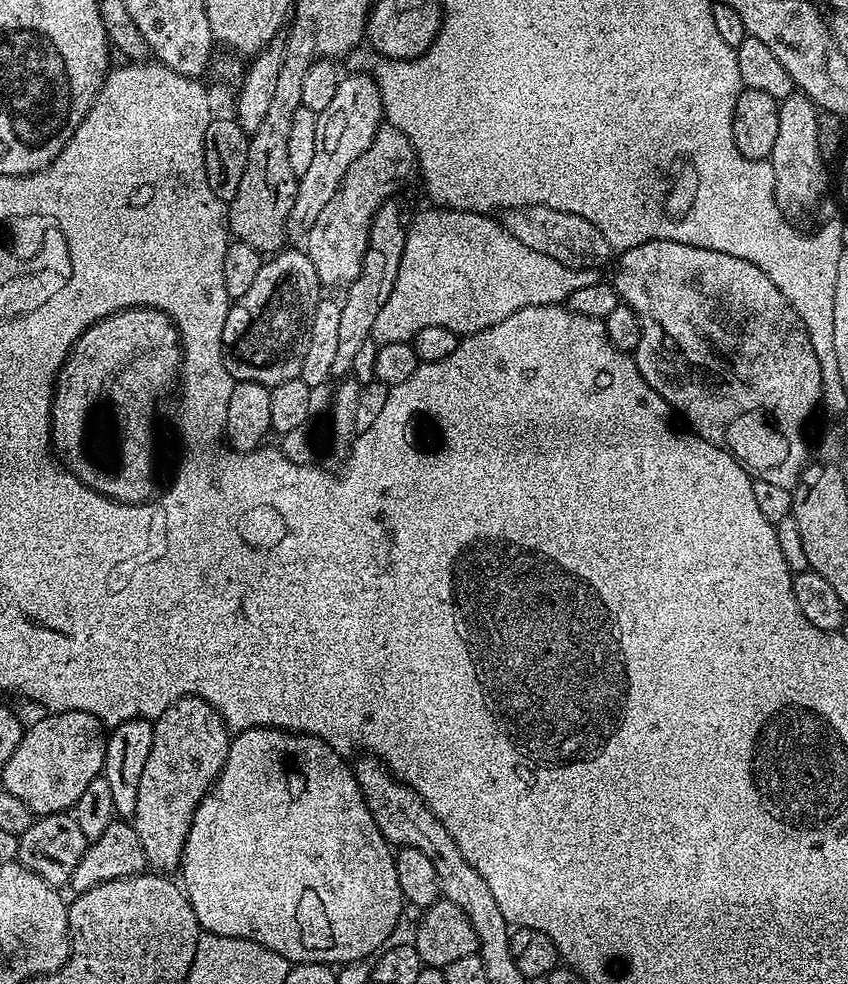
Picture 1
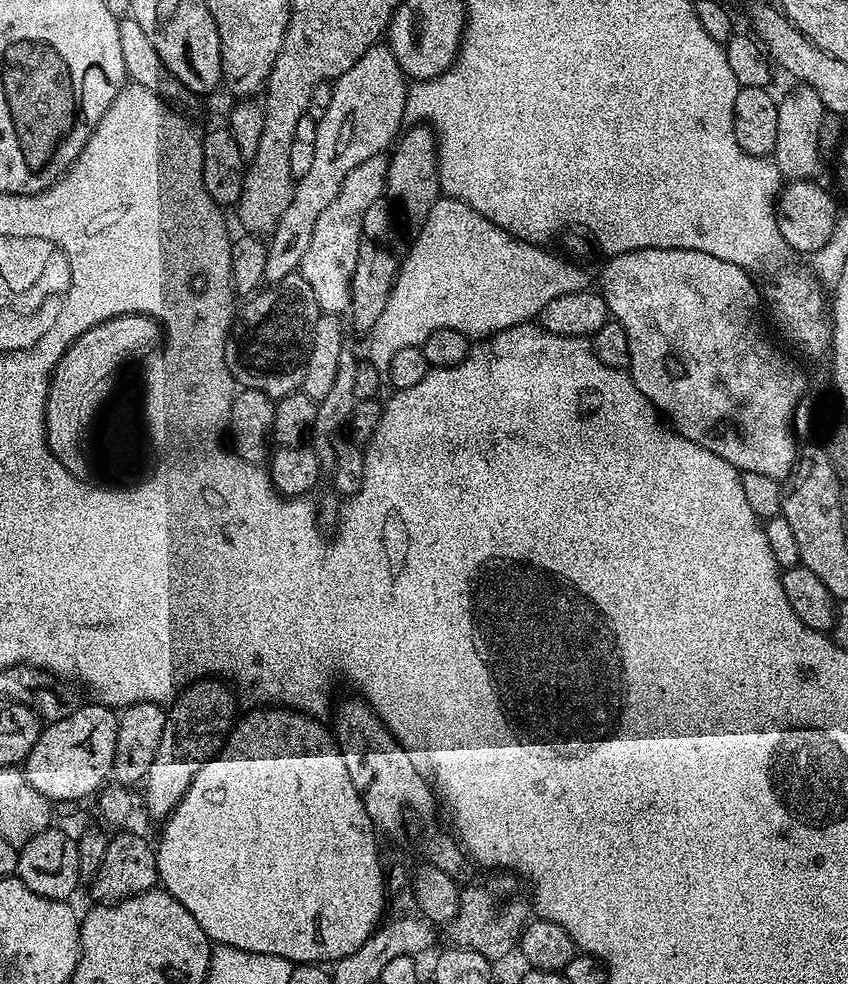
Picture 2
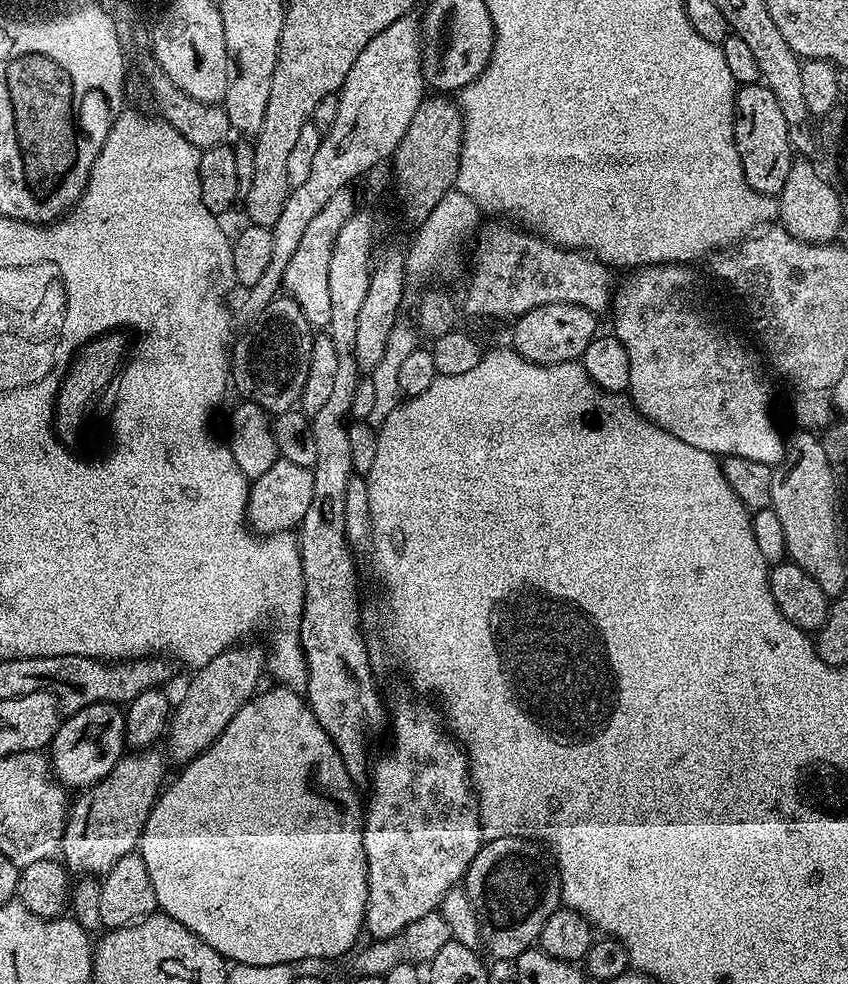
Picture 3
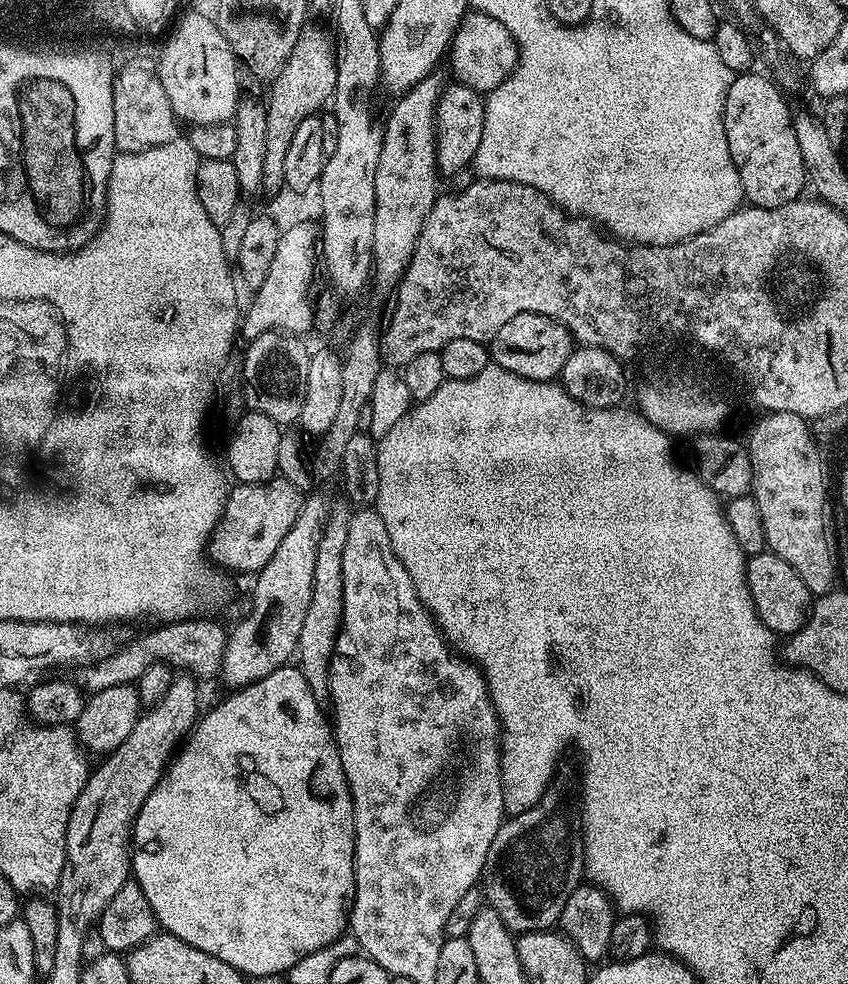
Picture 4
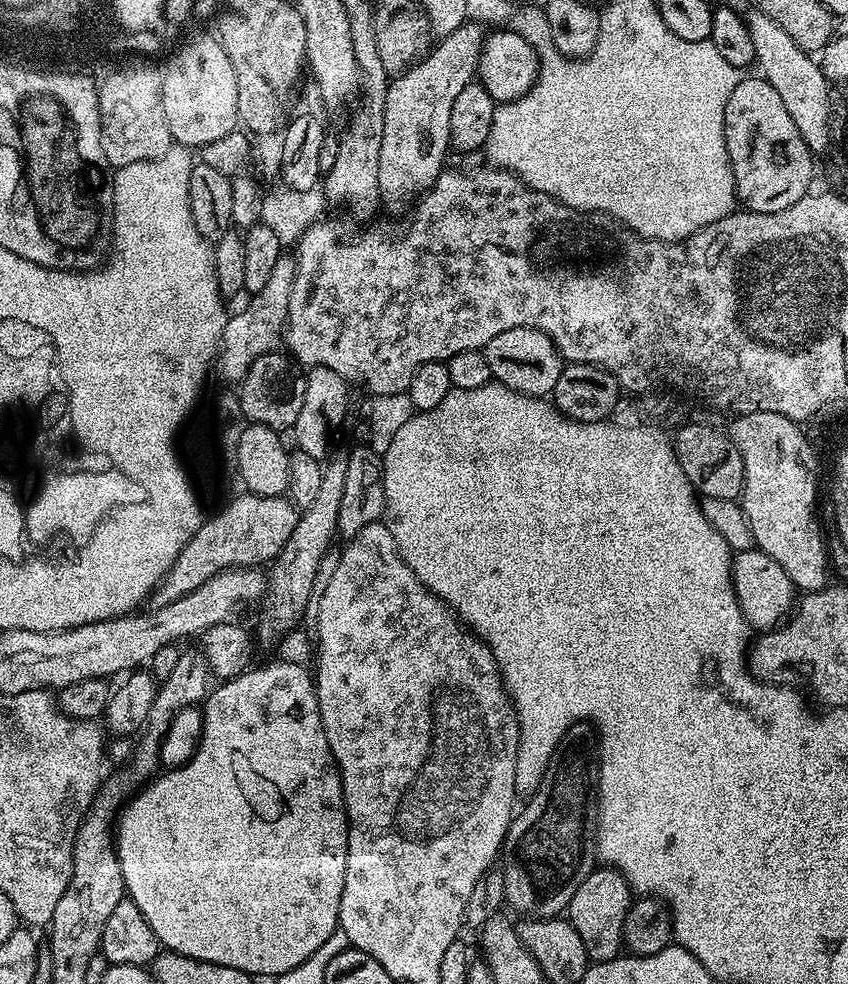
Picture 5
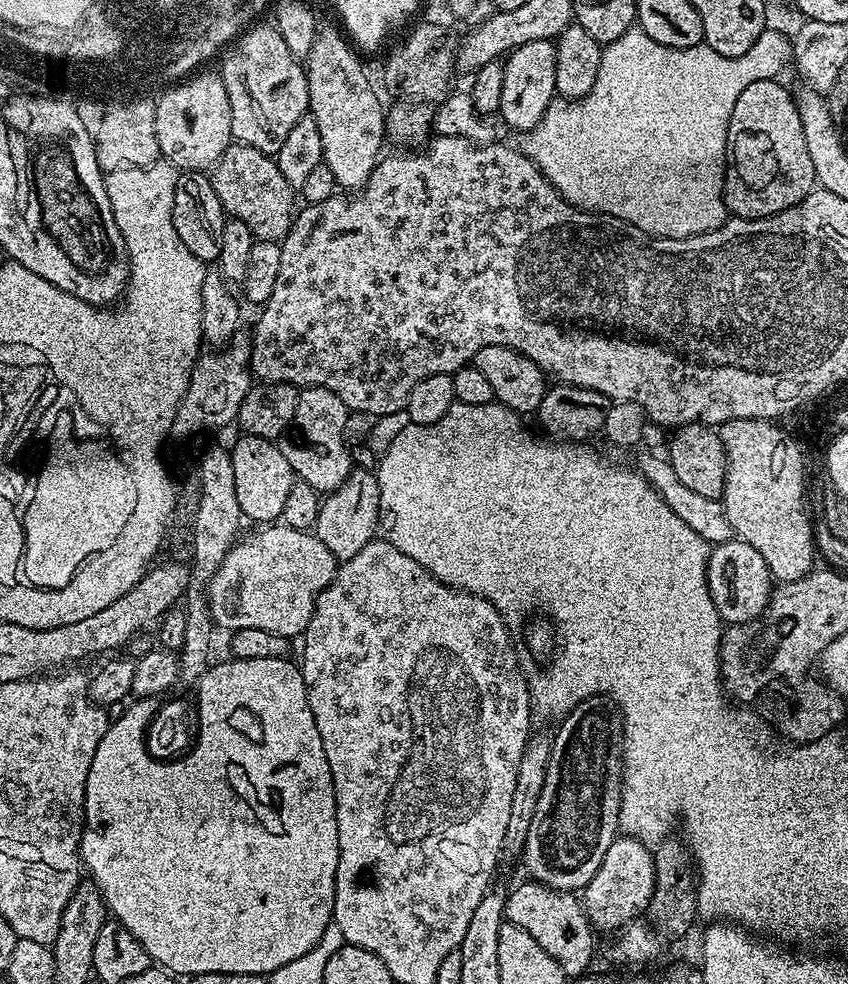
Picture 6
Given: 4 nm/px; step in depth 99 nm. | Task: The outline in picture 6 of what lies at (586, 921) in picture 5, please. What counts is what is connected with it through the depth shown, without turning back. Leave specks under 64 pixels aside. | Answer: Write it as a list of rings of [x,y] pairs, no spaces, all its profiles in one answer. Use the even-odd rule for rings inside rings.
[[[617,835],[610,850],[602,858],[602,866],[582,889],[584,913],[597,933],[619,933],[637,919],[636,912],[643,913],[654,894],[656,862],[654,852],[643,840],[635,836]]]

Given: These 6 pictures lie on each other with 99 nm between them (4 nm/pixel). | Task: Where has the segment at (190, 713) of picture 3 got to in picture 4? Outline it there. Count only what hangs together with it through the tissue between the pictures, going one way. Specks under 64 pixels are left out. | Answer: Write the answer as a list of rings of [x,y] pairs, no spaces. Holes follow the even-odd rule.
[[[312,496],[303,501],[300,506],[298,518],[294,518],[294,526],[286,538],[282,538],[282,543],[278,545],[278,550],[262,566],[259,572],[255,573],[256,585],[252,588],[252,609],[241,618],[236,624],[236,629],[227,633],[224,641],[224,657],[220,662],[218,671],[219,679],[228,680],[229,689],[244,688],[247,684],[258,682],[266,678],[266,674],[274,674],[274,670],[285,667],[288,660],[297,655],[300,646],[300,635],[302,634],[302,621],[306,618],[306,610],[309,606],[310,594],[314,582],[314,554],[317,550],[320,529],[324,527],[324,517],[326,515],[326,504],[323,504],[318,497]]]

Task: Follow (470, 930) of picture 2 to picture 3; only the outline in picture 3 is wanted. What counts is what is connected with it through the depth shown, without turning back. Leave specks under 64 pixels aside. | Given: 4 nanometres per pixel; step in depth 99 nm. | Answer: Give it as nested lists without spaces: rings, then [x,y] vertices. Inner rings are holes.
[[[523,836],[484,840],[466,870],[462,887],[467,892],[474,910],[480,915],[483,951],[488,951],[496,960],[515,962],[526,949],[533,947],[540,939],[542,926],[546,926],[546,918],[550,918],[550,914],[554,914],[562,904],[560,875],[556,873],[555,863],[549,859],[545,849],[537,841]]]

